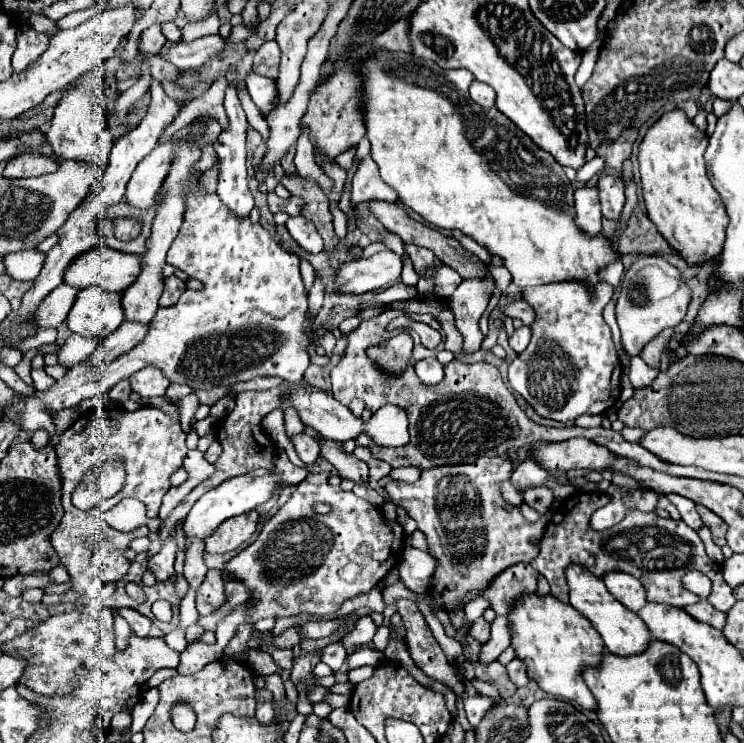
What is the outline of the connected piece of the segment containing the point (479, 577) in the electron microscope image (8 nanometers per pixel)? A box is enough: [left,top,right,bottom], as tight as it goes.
[385,457,547,629]

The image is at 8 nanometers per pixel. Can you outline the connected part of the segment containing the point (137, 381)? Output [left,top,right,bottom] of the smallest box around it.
[129,365,169,399]

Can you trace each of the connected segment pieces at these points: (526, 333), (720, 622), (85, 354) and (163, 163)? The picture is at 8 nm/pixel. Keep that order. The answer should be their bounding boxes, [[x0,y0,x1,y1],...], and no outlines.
[[509,325,531,353],[685,601,727,629],[57,333,99,369],[125,143,173,209]]

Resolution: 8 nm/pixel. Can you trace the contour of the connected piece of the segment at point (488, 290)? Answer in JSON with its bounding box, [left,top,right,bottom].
[449,267,495,353]

